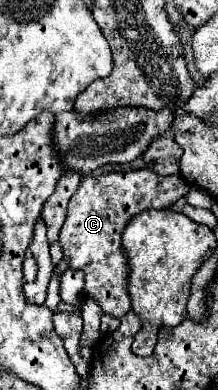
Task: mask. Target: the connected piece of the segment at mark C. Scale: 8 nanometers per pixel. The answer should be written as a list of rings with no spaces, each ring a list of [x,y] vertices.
[[[137,169],[129,173],[103,173],[99,177],[83,177],[79,189],[69,201],[69,213],[61,229],[59,241],[71,269],[85,273],[85,297],[101,303],[103,311],[113,317],[123,317],[131,311],[127,291],[127,255],[121,245],[125,225],[141,211],[167,209],[189,193],[189,185],[181,175],[161,177],[151,169]]]

